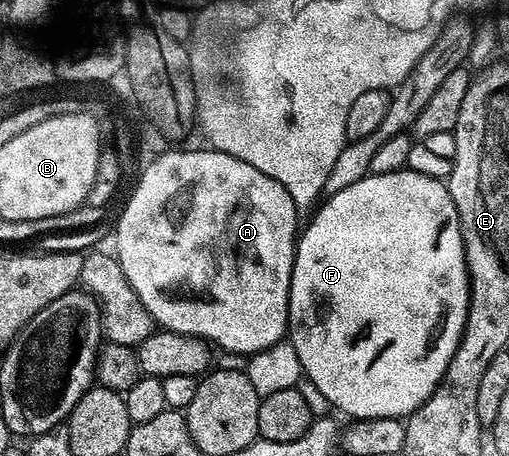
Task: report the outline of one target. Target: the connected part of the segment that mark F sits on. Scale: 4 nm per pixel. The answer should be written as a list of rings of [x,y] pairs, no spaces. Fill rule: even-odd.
[[[408,170],[379,174],[378,176],[370,174],[359,182],[347,186],[347,190],[332,193],[328,199],[312,213],[312,215],[314,214],[313,221],[306,228],[304,225],[297,242],[297,257],[293,263],[291,290],[289,291],[287,339],[299,353],[304,379],[313,383],[314,390],[331,407],[346,412],[353,420],[391,418],[392,416],[407,418],[416,408],[421,408],[423,402],[427,402],[427,398],[433,396],[433,392],[439,386],[439,382],[459,346],[467,322],[469,267],[465,261],[465,243],[461,233],[459,210],[451,198],[446,181],[427,178],[427,174]]]

